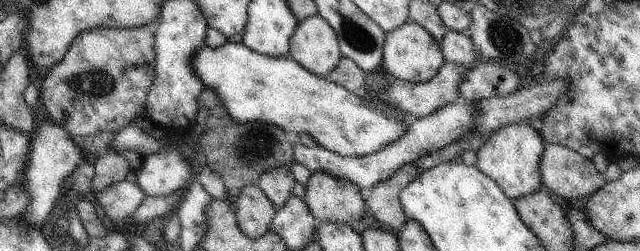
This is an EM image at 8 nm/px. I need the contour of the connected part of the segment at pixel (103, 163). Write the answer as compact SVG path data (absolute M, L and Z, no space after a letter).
M111 146L105 155L94 158L92 162L95 176L93 177L91 200L95 198L95 195L107 190L107 187L125 181L131 170L124 156Z

